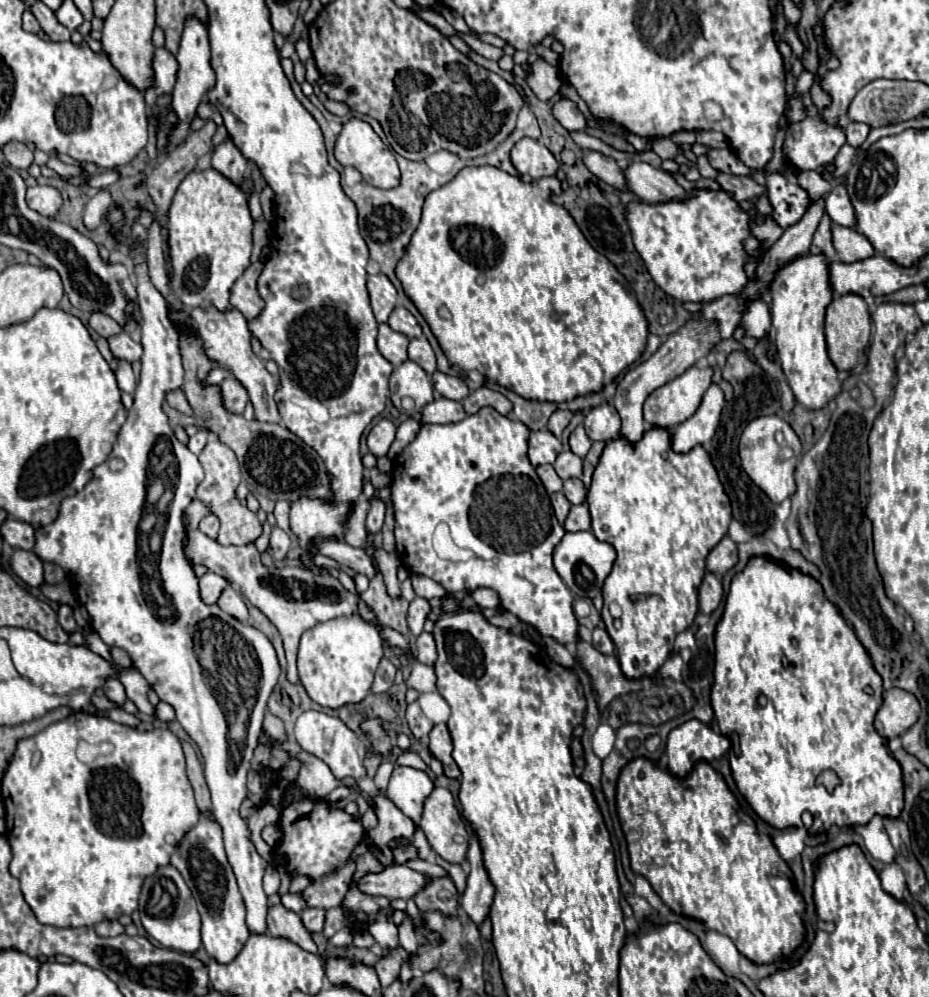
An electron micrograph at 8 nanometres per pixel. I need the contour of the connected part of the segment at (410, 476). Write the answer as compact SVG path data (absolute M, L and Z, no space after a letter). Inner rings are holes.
M482 407L460 423L422 425L416 439L392 463L396 553L410 573L438 581L448 593L474 591L480 587L494 589L506 611L532 625L542 635L570 645L578 641L578 619L572 611L572 593L552 565L552 551L566 531L558 523L550 497L528 461L528 435L530 431L524 423L510 421L492 407ZM442 521L450 525L456 545L472 549L476 557L470 561L446 561L436 555L432 549L432 531Z

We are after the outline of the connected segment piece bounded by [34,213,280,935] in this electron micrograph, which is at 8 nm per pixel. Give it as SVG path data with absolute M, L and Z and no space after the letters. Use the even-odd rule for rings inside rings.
M142 213L138 223L132 227L132 239L136 243L136 249L130 253L130 259L134 263L134 275L136 275L138 305L140 305L140 313L142 313L140 343L144 347L142 373L140 373L138 387L134 391L134 405L128 411L128 419L120 429L120 435L114 443L110 457L102 465L94 467L90 483L86 483L86 487L82 491L78 491L74 497L66 497L62 501L58 519L54 523L36 529L34 553L42 561L54 563L54 565L62 567L66 571L66 575L70 575L80 603L86 609L90 609L88 613L90 613L94 631L102 637L102 641L108 647L120 647L130 655L134 667L144 675L144 679L150 683L150 687L158 693L160 701L166 701L174 707L178 723L198 745L198 749L204 757L204 777L206 777L208 789L212 793L212 813L214 813L218 825L222 827L226 857L234 869L240 893L246 903L248 931L262 935L262 933L266 933L266 911L268 911L266 893L262 889L262 875L266 869L266 861L256 853L256 849L250 841L248 823L246 823L246 819L240 817L238 809L240 809L240 803L246 799L246 775L250 771L250 759L254 755L254 749L258 747L258 735L262 731L262 719L264 719L268 697L272 695L272 691L278 683L278 677L280 677L280 663L278 663L272 643L268 641L268 637L262 631L258 631L252 625L240 623L238 619L224 613L216 605L202 603L200 593L198 593L198 577L194 575L192 565L184 555L186 531L184 531L182 517L184 517L184 509L194 499L194 491L196 491L198 483L204 479L204 471L200 467L198 457L192 451L188 451L188 447L184 443L180 443L176 439L174 431L168 425L168 417L162 411L164 395L168 391L182 387L184 369L182 369L182 357L180 357L180 349L178 349L178 333L166 315L164 297L150 283L148 267L146 267L146 259L144 259L146 227L152 223L152 219L154 219L152 213ZM158 441L164 441L166 451L174 453L174 459L178 465L178 483L176 483L174 499L168 505L168 523L166 523L166 529L162 535L162 549L160 549L160 555L156 561L156 573L150 573L150 563L142 563L140 555L138 555L138 523L140 523L140 515L142 515L142 507L144 507L144 499L146 499L146 469L150 463L150 453ZM230 693L238 693L242 703L246 703L244 707L250 709L246 723L244 723L246 737L242 741L230 739L230 727L228 727L228 719L226 719L226 711L224 711L224 701L228 699Z

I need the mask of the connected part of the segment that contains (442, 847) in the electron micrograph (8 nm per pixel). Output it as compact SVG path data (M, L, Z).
M434 787L426 797L420 827L432 849L450 863L462 863L468 849L468 831L448 789Z

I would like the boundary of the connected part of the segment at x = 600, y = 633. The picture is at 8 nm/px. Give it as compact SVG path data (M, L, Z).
M594 627L594 631L592 631L592 645L600 651L600 653L604 653L604 655L612 655L614 653L614 643L612 643L612 639L610 639L610 635L606 633L606 629L604 627Z

